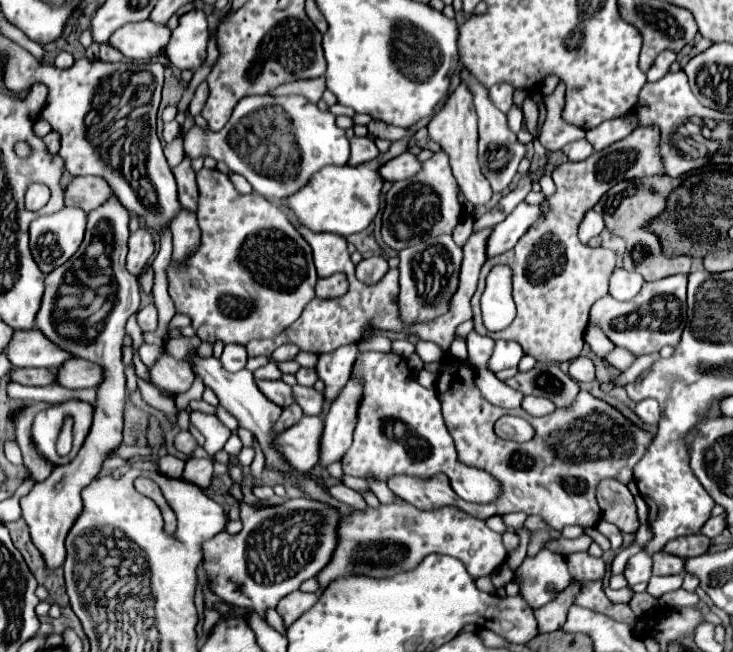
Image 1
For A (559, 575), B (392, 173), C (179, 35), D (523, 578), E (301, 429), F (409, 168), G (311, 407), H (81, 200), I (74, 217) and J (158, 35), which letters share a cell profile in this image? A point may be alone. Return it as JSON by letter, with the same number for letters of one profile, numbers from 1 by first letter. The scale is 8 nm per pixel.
{"A":1,"B":2,"C":3,"D":1,"E":4,"F":2,"G":5,"H":6,"I":7,"J":8}

